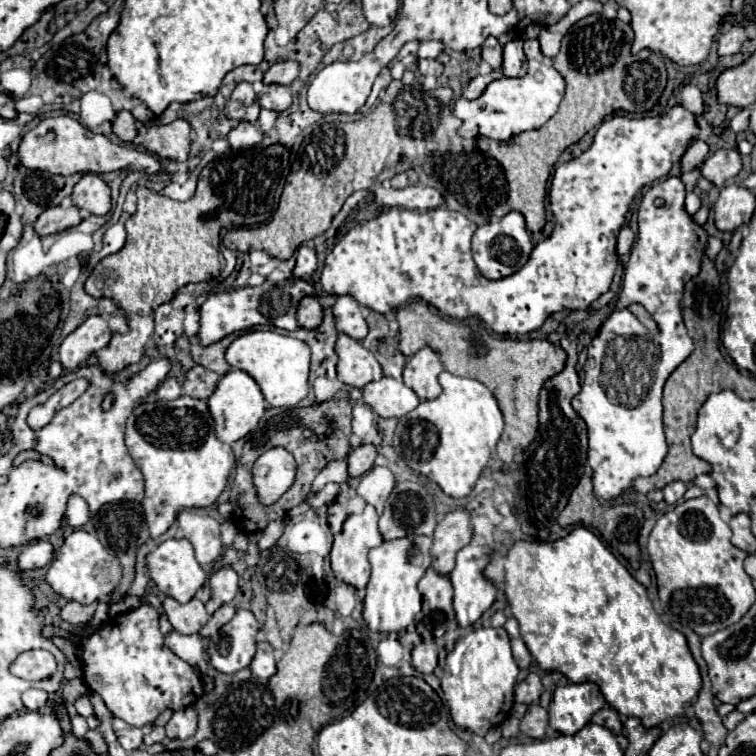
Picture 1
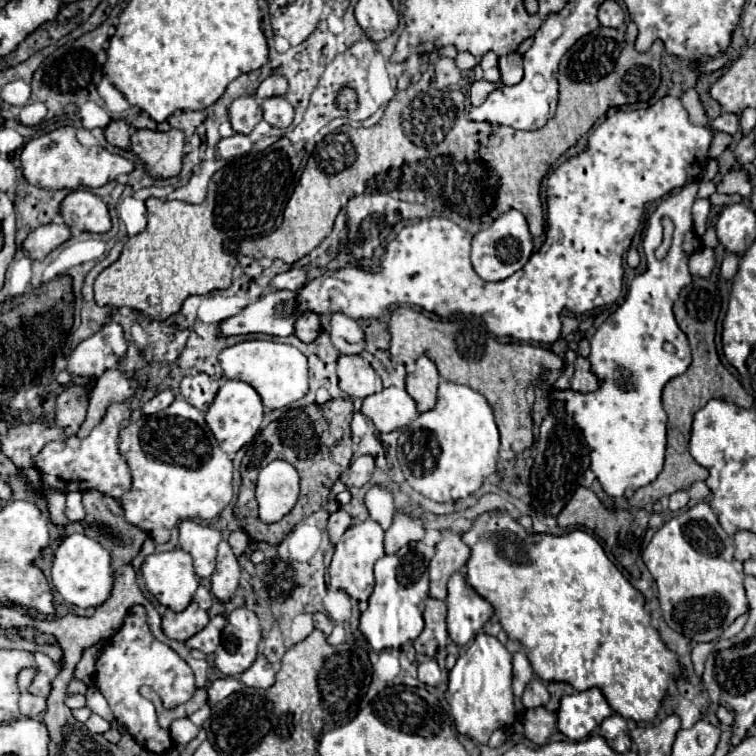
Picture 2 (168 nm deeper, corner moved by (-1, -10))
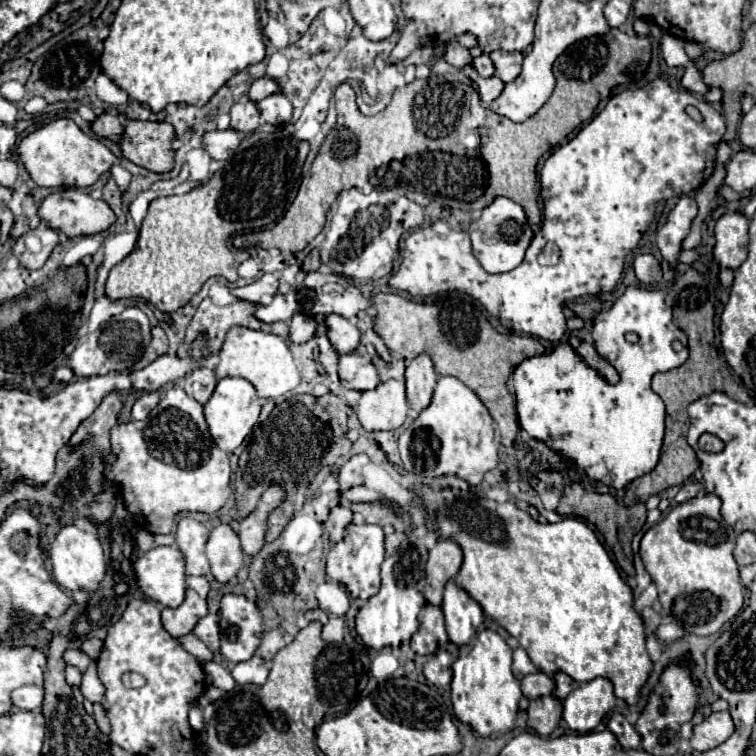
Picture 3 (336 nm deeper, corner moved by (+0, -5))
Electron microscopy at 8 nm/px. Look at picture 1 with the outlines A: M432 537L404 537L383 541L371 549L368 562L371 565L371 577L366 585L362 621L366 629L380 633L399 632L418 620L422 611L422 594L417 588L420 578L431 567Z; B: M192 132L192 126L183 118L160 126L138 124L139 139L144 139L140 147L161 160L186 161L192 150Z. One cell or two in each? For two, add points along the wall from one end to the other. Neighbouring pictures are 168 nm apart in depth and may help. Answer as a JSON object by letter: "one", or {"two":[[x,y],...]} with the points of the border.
{"A":"one","B":"one"}

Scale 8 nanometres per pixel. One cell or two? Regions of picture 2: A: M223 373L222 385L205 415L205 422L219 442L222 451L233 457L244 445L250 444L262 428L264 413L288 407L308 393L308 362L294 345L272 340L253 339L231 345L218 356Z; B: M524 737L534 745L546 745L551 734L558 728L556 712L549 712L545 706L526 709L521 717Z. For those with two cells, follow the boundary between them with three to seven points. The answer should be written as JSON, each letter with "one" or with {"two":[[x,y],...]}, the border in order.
{"A":{"two":[[223,379],[237,379],[246,382],[258,394],[266,411]]},"B":"one"}

